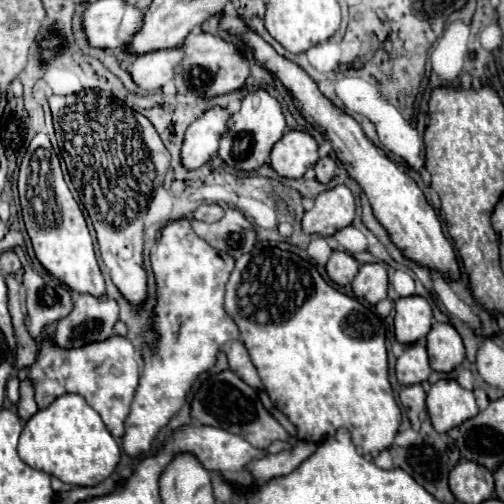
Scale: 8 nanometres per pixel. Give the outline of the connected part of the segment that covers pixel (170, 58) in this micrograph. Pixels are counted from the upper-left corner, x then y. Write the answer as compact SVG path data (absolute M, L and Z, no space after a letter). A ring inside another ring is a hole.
M180 47L138 55L130 67L134 83L146 91L164 87L168 81L174 79L174 67L182 59L182 55L184 53Z

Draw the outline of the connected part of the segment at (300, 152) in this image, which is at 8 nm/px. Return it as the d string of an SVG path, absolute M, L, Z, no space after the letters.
M288 131L270 155L270 167L288 179L300 179L318 161L318 145L306 131Z

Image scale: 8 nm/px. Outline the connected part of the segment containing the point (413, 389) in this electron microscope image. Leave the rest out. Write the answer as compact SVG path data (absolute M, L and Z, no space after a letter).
M422 385L402 387L402 391L400 391L400 403L402 403L402 407L406 409L408 419L410 419L414 431L420 429L420 419L418 419L418 415L420 415L420 411L426 409L424 399L426 399L426 393L424 393Z

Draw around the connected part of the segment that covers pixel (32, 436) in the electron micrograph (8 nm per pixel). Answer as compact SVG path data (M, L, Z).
M66 393L56 397L48 407L38 409L26 421L18 443L18 455L26 465L58 477L64 483L92 487L114 473L122 451L86 399L76 393Z

